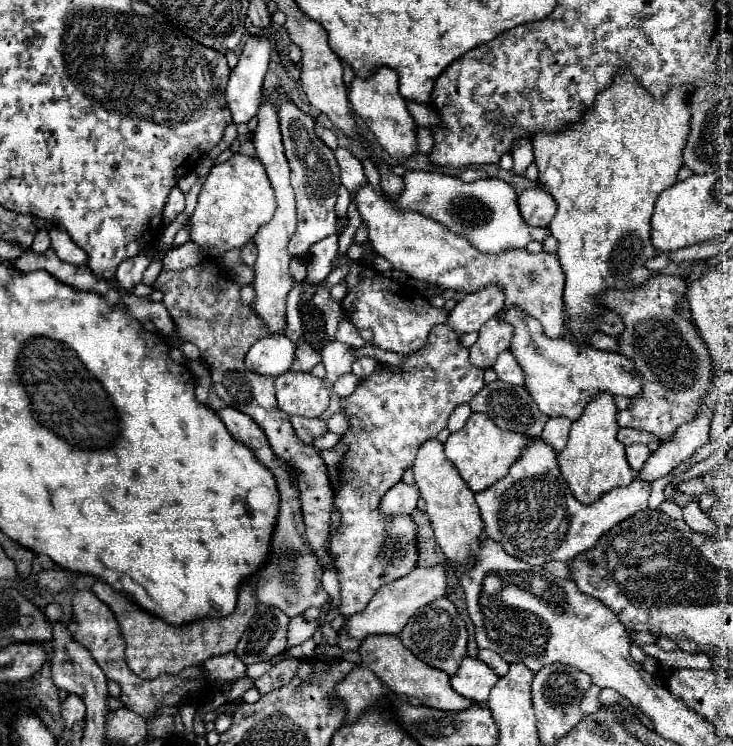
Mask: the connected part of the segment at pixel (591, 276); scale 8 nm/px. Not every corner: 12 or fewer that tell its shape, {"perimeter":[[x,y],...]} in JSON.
{"perimeter":[[618,75],[536,133],[568,333],[654,275],[650,217],[676,183],[690,97]]}

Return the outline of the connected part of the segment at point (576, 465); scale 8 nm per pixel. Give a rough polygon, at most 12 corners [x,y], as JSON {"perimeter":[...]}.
{"perimeter":[[614,395],[572,423],[558,465],[586,505],[636,477]]}

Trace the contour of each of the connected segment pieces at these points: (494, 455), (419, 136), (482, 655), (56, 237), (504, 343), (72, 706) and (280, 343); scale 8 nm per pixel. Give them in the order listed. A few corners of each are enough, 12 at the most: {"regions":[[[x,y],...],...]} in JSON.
{"regions":[[[472,413],[444,455],[472,491],[508,473],[528,437]],[[416,127],[418,149],[428,154],[434,139],[428,127]],[[480,649],[478,659],[488,663],[500,677],[506,675],[508,667],[498,653]],[[52,227],[52,249],[62,261],[86,265],[86,253],[64,229]],[[494,317],[470,347],[470,363],[488,369],[510,349],[514,327]],[[68,695],[62,703],[62,717],[68,729],[84,719],[84,701]],[[286,335],[256,341],[246,369],[278,377],[292,367],[296,343]]]}

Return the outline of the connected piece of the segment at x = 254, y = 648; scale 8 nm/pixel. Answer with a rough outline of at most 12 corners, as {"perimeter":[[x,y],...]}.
{"perimeter":[[258,605],[236,655],[266,661],[286,649],[290,617]]}

